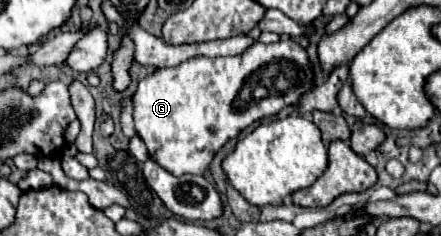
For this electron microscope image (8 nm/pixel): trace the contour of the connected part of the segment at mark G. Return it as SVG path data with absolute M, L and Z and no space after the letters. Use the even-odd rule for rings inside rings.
M280 40L276 44L256 42L238 56L194 56L174 68L158 68L140 80L132 98L134 126L144 140L150 158L174 176L202 174L212 162L214 154L234 136L238 136L252 122L274 116L286 106L296 106L300 98L314 88L314 68L308 52L294 40Z

